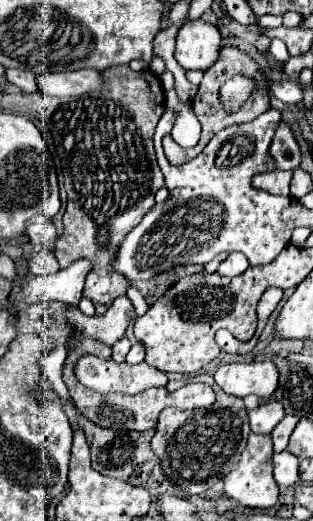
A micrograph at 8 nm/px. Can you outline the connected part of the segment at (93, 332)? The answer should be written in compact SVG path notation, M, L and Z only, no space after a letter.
M122 296L108 308L104 316L92 316L92 318L82 314L78 306L66 306L64 316L70 328L68 348L78 346L78 340L74 338L76 334L112 346L114 342L126 336L126 330L132 320L132 302L128 296Z

